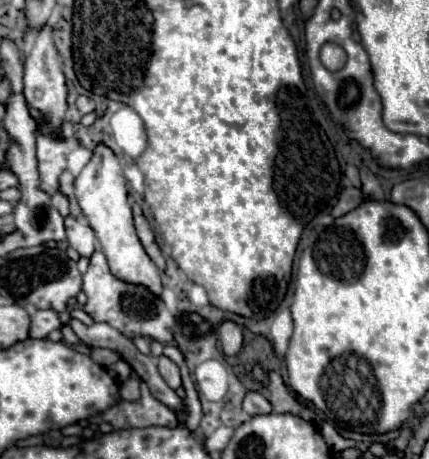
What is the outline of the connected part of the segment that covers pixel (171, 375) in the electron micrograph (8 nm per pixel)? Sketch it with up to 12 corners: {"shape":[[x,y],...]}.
{"shape":[[159,356],[163,380],[177,390],[181,386],[179,368],[167,356]]}

